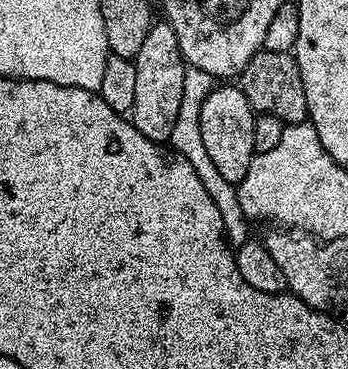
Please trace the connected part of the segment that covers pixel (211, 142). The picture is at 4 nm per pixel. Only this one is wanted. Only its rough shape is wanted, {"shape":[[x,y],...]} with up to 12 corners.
{"shape":[[241,87],[200,106],[204,150],[230,184],[255,158],[256,115]]}

